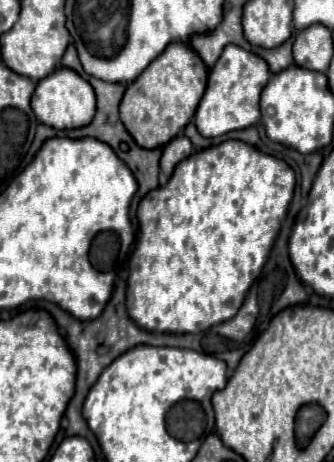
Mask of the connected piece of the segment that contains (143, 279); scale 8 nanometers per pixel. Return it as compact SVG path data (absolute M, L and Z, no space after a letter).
M226 140L218 146L208 148L208 150L200 150L192 158L186 158L184 162L180 162L180 166L176 166L176 174L172 174L168 184L158 188L158 190L152 190L148 196L142 198L142 202L138 206L139 234L130 259L130 275L128 276L128 290L126 290L126 306L128 306L130 318L142 330L170 332L170 334L202 332L202 330L206 330L214 324L230 320L236 314L236 310L242 306L250 284L262 272L262 266L268 258L268 252L270 252L270 248L272 248L272 244L278 236L278 230L280 230L280 224L282 224L284 216L286 216L292 194L294 194L294 172L292 172L292 168L286 162L276 160L268 154L262 154L254 146L248 146L240 140Z

